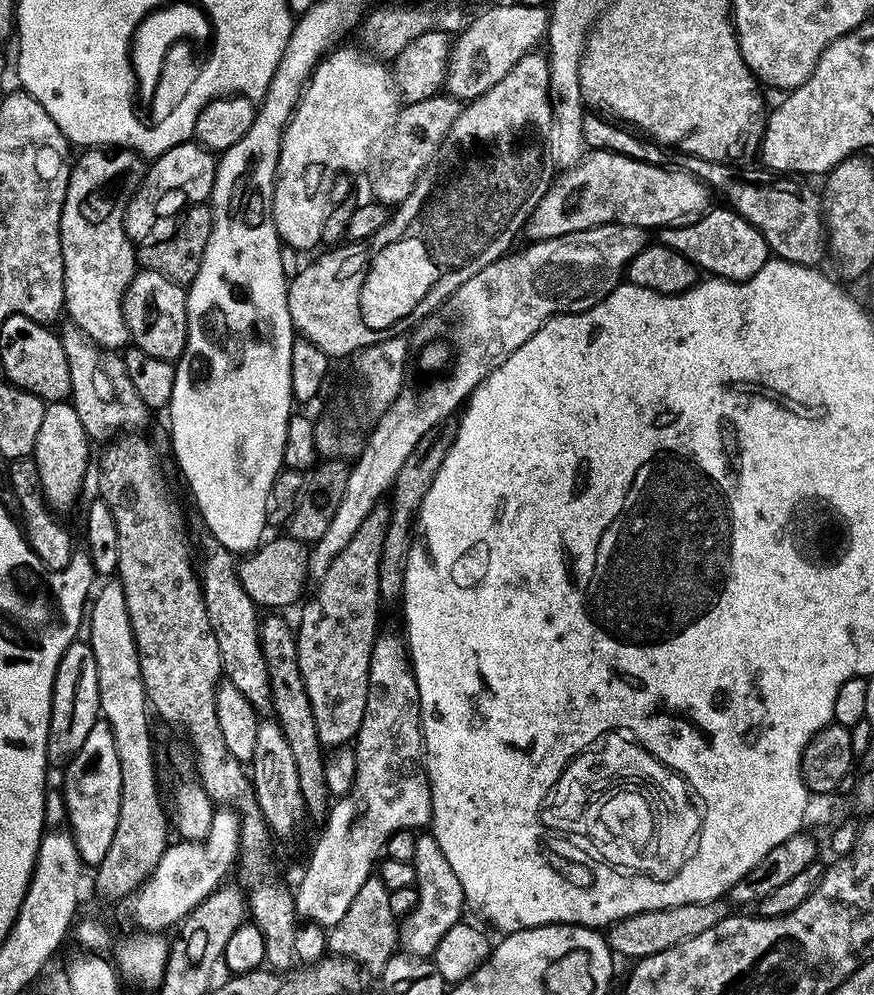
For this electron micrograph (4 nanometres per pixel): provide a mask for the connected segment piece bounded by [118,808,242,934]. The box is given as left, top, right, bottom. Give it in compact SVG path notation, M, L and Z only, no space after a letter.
M220 808L215 811L213 822L207 838L200 842L196 840L181 839L169 843L167 850L159 859L158 866L148 876L147 881L139 891L126 895L118 902L123 914L130 918L139 931L161 933L173 925L181 923L199 904L205 903L224 882L222 881L230 868L237 863L240 850L240 824L241 816L230 808Z

